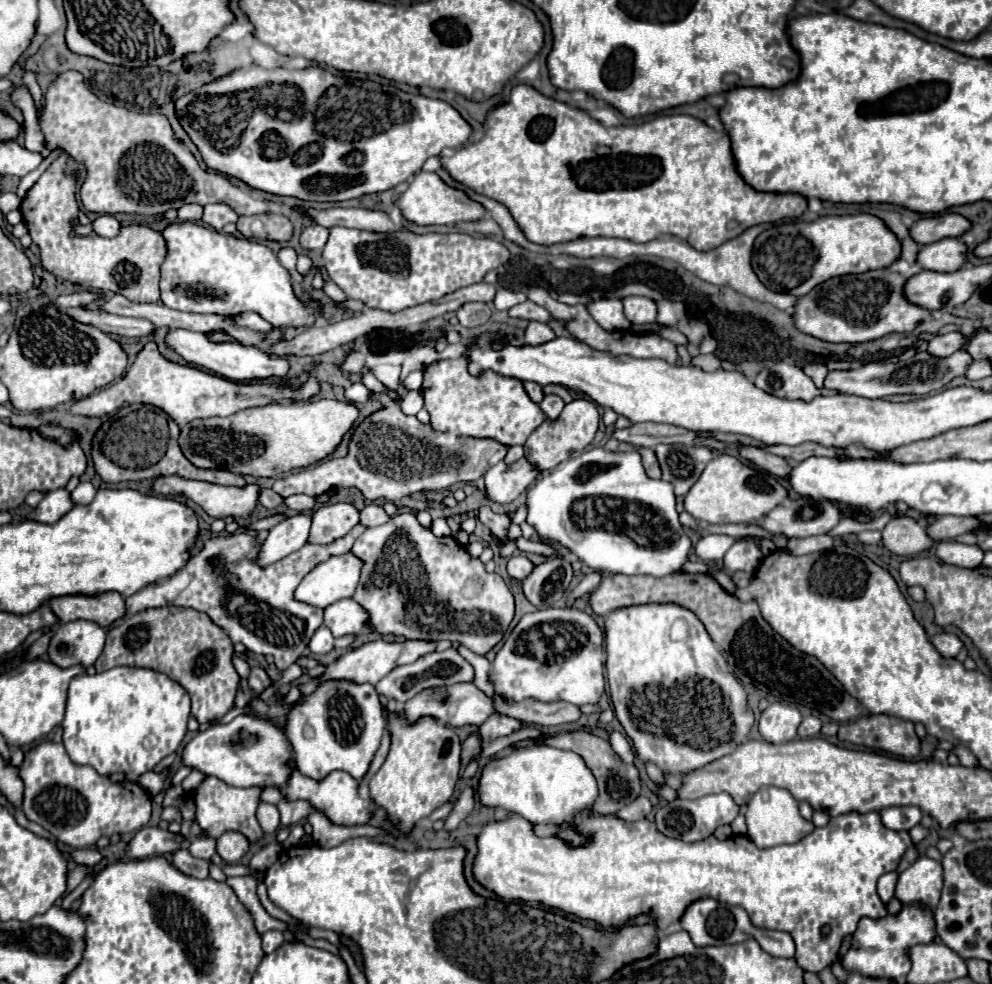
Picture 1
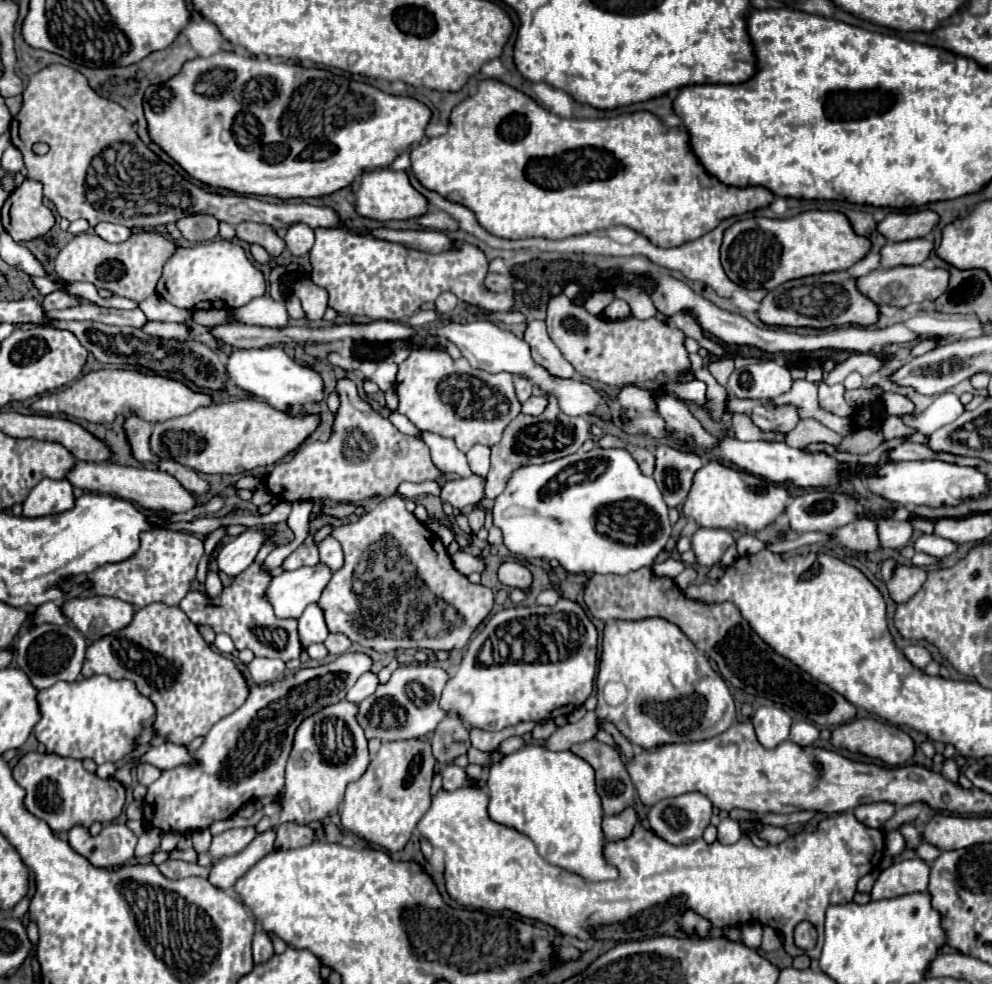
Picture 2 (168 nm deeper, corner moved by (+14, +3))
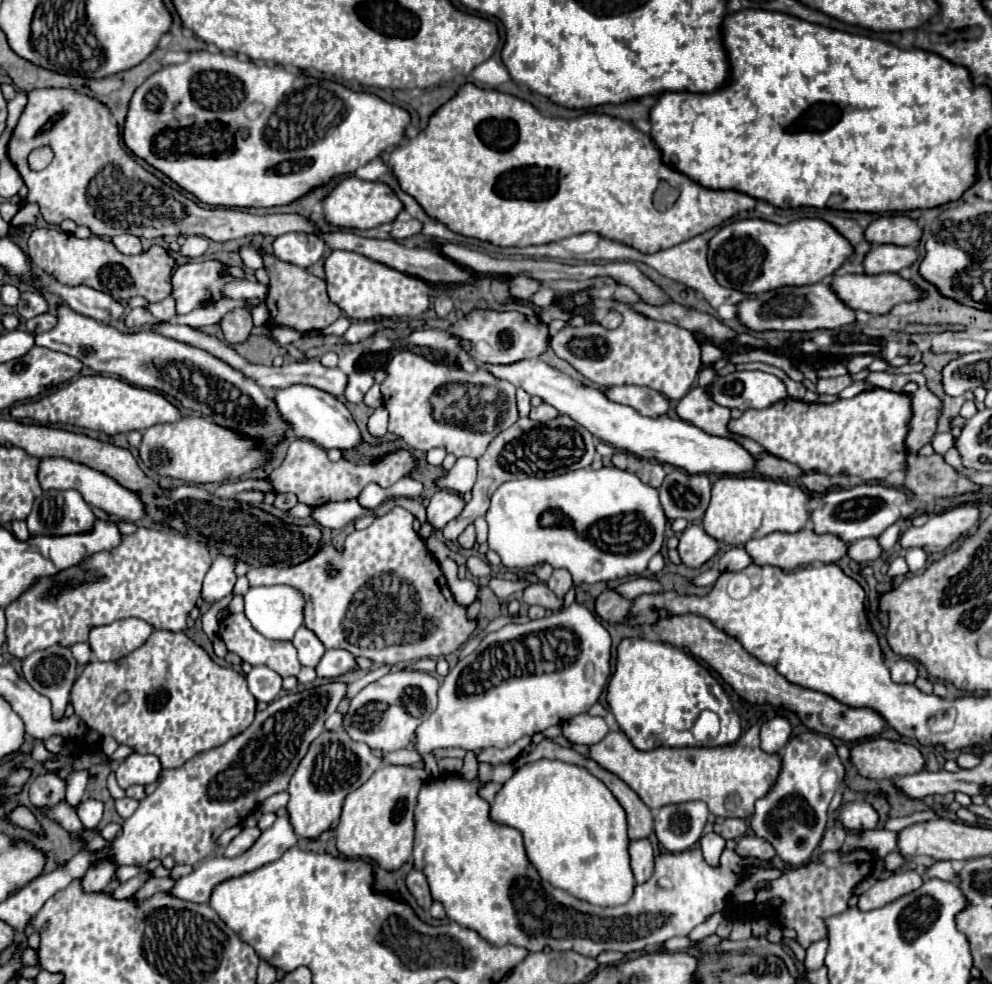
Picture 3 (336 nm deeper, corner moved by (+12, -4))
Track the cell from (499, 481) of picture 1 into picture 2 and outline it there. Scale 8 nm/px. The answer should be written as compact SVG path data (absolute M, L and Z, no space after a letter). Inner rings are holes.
M480 476L448 480L440 490L440 500L448 502L456 510L468 508L482 500L482 482L484 480Z

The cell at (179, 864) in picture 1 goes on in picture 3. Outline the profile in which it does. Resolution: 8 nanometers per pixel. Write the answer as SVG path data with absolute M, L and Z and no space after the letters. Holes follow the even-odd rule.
M152 877L152 879L148 879L146 883L144 883L144 887L140 889L140 895L142 897L138 897L138 893L134 895L136 897L136 903L140 903L140 901L144 901L146 897L150 897L150 895L154 895L154 893L158 893L158 891L168 891L168 889L172 889L172 885L176 885L176 879L172 879L172 877Z

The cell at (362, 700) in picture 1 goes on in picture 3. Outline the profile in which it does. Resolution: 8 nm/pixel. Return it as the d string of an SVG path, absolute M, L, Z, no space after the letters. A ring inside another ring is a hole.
M344 729L322 731L320 737L312 741L306 757L300 761L290 779L290 801L286 809L296 835L316 839L322 831L326 831L340 817L344 797L364 785L378 769L378 765L382 765L382 759L374 757L368 745L352 741L348 733L344 733Z

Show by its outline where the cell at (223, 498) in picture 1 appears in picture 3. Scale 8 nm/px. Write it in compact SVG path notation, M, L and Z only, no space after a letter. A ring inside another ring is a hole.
M42 459L40 469L38 469L38 479L40 479L40 485L44 491L48 491L48 489L76 489L76 491L80 491L80 495L84 497L86 503L100 507L102 511L106 511L114 519L124 519L124 521L136 523L146 517L146 505L140 499L140 493L124 489L116 479L112 479L106 473L100 473L88 465L80 465L80 463L74 463L68 459Z

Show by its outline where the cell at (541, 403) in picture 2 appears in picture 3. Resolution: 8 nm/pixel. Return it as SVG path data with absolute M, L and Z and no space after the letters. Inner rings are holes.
M542 403L540 407L532 407L532 411L530 411L530 419L540 421L540 423L548 423L548 421L552 421L556 415L558 415L558 411L556 411L554 407L546 405L546 403Z

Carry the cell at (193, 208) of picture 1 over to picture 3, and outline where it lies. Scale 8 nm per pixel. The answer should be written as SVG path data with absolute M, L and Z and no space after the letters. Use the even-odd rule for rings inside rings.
M190 235L190 237L186 237L186 241L184 241L184 245L182 245L180 253L182 253L184 257L188 257L188 259L198 259L200 255L204 255L204 253L206 253L208 243L210 243L210 241L208 241L206 237Z

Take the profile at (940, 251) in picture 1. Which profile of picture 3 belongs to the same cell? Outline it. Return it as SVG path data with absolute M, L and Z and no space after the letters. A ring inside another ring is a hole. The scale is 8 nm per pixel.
M876 245L866 255L866 273L898 273L904 267L910 267L918 259L918 251L914 247L898 247L898 245Z

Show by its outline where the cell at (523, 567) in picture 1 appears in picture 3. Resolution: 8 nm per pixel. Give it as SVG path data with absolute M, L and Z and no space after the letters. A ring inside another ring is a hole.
M534 583L534 585L530 585L530 587L524 589L524 603L528 603L528 605L542 605L546 609L556 611L556 609L560 609L562 599L558 599L548 589L546 583Z

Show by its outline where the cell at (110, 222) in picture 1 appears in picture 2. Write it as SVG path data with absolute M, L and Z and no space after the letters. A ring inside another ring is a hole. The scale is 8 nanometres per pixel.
M100 222L94 232L104 238L106 242L124 242L132 236L132 230L126 228L126 226L120 226L120 224L110 224L110 222Z

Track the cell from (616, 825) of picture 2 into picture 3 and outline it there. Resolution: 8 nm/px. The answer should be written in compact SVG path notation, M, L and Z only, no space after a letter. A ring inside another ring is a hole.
M648 839L630 841L628 853L630 853L630 865L632 865L632 873L636 877L636 883L644 883L654 871L654 853L652 853L650 841Z

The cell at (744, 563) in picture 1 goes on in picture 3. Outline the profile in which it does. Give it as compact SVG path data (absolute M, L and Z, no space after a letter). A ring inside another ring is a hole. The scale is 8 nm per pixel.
M688 525L680 537L678 553L682 563L690 569L698 569L706 561L710 561L720 551L720 543L706 535L700 525Z

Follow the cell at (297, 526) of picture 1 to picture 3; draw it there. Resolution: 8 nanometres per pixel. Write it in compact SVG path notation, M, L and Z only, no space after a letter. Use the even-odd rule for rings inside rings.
M218 555L210 567L210 571L206 573L206 579L204 579L204 585L202 585L202 597L210 603L216 603L220 601L222 597L230 595L234 585L236 585L236 573L234 573L234 567L236 567L238 561L232 561L232 557L224 557L224 555Z

